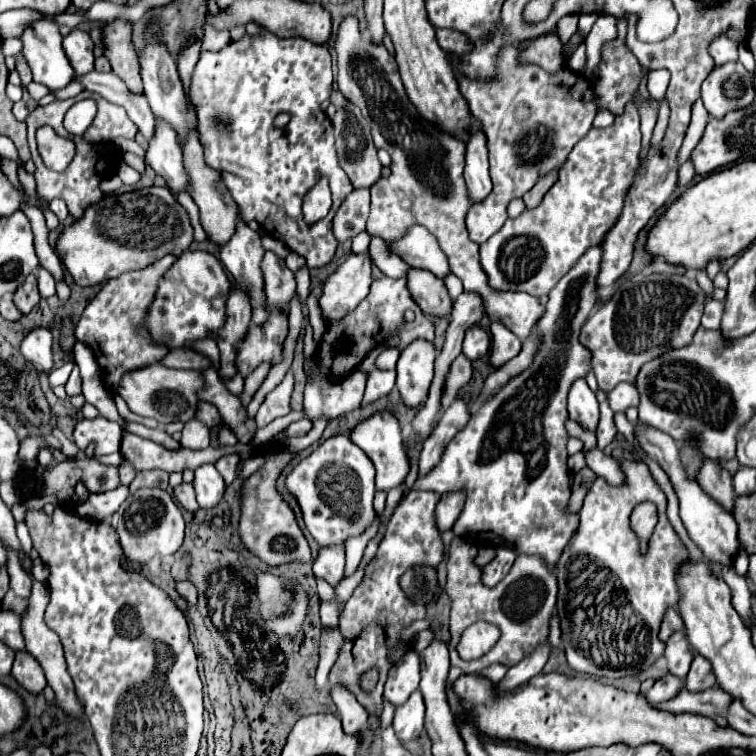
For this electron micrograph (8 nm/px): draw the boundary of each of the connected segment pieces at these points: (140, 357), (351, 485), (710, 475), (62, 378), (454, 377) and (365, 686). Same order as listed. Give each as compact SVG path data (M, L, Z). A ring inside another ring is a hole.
M174 255L162 257L162 261L156 261L154 265L148 265L146 269L122 273L120 277L106 281L104 287L96 293L96 297L88 303L88 307L84 309L84 313L76 325L76 339L86 343L94 351L94 357L100 363L102 379L106 383L106 389L114 395L114 403L118 407L120 417L126 421L144 423L148 427L158 427L158 423L154 419L144 419L144 417L138 417L136 413L130 413L126 401L122 401L122 397L118 397L118 385L120 385L124 373L142 369L150 363L160 363L166 353L164 347L150 343L150 337L146 335L146 329L142 327L142 323L144 323L146 311L154 299L156 283L166 273L166 269L174 263L174 259L176 259ZM106 357L108 357L108 361L114 361L112 363L114 367L106 361Z
M336 433L322 441L308 457L300 459L286 475L284 487L298 501L304 523L320 547L344 543L350 535L360 535L374 519L374 465L346 433Z
M702 457L702 465L698 469L696 479L712 499L716 499L728 511L732 511L736 495L732 489L732 475L726 469L720 469L716 461Z
M66 363L66 365L62 365L62 367L58 367L58 369L54 369L50 375L48 375L48 379L50 379L50 387L56 387L56 383L66 383L68 381L68 375L70 375L70 371L72 371L72 363Z
M458 355L450 365L450 373L446 373L446 397L442 399L442 411L450 407L450 403L458 395L458 389L464 387L470 381L470 377L472 377L470 361L466 361L464 355Z
M368 669L366 673L362 673L360 675L360 689L364 691L364 693L370 693L374 687L376 687L376 683L378 683L378 669Z

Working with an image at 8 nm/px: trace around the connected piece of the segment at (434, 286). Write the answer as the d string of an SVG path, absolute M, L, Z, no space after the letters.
M410 269L408 273L408 289L416 305L426 313L434 317L450 319L450 309L454 307L450 295L446 293L444 279L438 279L436 275L422 271L422 269Z

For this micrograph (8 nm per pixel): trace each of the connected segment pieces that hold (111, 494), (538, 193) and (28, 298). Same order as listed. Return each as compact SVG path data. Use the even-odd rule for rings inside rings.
M120 485L112 491L90 495L84 503L78 503L76 509L80 515L90 517L94 521L108 521L118 511L118 507L126 497L128 497L128 487Z
M558 171L548 173L546 177L542 177L542 179L524 195L524 205L526 205L526 209L534 209L534 207L542 201L542 197L546 195L546 191L554 185L556 179L558 179Z
M28 275L26 281L16 289L14 293L14 303L16 307L22 311L22 313L30 313L32 307L40 301L40 295L38 295L38 287L36 287L36 277L34 275Z

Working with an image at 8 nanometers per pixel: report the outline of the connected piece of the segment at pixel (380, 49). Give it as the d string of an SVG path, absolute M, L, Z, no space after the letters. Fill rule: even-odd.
M346 17L340 25L340 31L338 31L338 37L336 37L336 55L338 55L338 89L342 91L346 101L354 103L362 111L366 121L370 121L374 145L378 149L380 147L386 149L392 157L390 177L380 179L370 189L372 209L370 209L370 217L368 217L368 225L366 225L368 235L370 237L382 237L388 245L392 245L412 225L426 227L438 239L440 249L450 259L452 273L462 279L464 291L478 291L484 297L486 313L488 313L490 321L506 323L506 327L510 327L512 333L516 333L520 341L526 341L526 337L538 325L538 321L540 321L546 307L540 303L538 297L532 297L532 295L520 293L520 291L494 291L486 283L486 273L482 271L480 261L478 261L478 245L468 239L468 231L466 231L466 225L464 225L464 215L466 215L468 207L472 205L468 195L466 195L466 183L464 183L464 175L462 175L462 171L464 171L464 141L442 135L432 123L428 123L426 119L422 119L418 115L416 107L408 101L408 95L406 95L404 85L400 81L396 61L390 59L390 53L386 51L384 45L372 45L370 41L362 39L362 33L358 31L358 21L354 17Z

